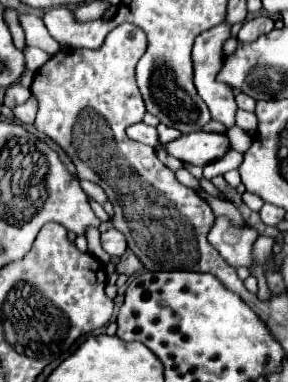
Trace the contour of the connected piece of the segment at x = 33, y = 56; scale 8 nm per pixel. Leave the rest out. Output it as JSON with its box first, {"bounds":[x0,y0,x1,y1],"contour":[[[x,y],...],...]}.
{"bounds":[23,47,51,71],"contour":[[[25,47],[23,55],[25,55],[25,65],[27,65],[29,71],[37,71],[51,57],[49,53],[45,53],[41,49],[35,49],[35,47]]]}

